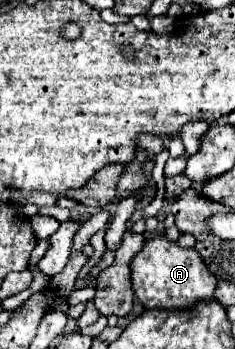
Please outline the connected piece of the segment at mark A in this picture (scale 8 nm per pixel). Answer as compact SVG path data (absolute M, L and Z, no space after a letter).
M154 237L132 259L132 287L144 309L190 311L196 303L214 299L218 279L204 267L204 261L194 249L182 249L166 237Z

